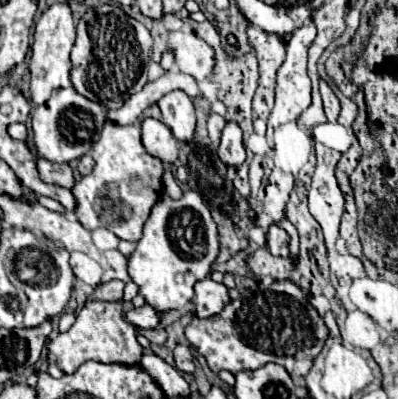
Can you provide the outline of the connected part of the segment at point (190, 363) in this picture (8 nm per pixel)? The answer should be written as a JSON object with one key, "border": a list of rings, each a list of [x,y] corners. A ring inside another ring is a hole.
{"border":[[[178,345],[178,347],[174,349],[174,361],[176,361],[176,367],[178,367],[180,371],[194,373],[194,357],[192,357],[190,347]]]}

